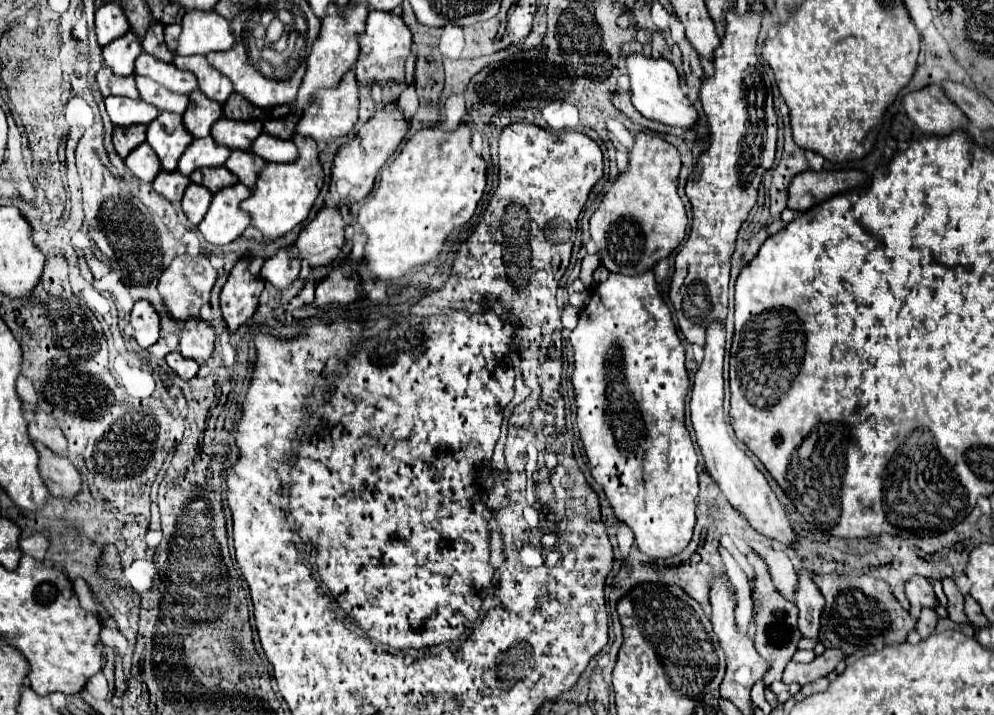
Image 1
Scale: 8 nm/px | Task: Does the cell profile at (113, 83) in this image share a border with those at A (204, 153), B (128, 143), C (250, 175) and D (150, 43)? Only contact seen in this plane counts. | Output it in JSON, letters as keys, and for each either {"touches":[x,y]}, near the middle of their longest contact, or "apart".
{"A":"apart","B":"apart","C":"apart","D":"apart"}

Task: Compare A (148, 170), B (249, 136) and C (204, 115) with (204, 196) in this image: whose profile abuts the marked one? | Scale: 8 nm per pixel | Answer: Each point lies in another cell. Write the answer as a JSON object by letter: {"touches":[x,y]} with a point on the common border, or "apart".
{"A":"apart","B":"apart","C":"apart"}

